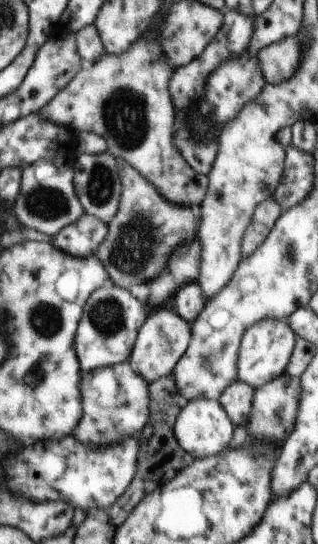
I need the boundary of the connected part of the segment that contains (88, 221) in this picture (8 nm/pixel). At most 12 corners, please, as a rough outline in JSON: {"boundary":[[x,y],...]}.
{"boundary":[[85,213],[53,236],[68,255],[88,257],[106,234],[104,221]]}

